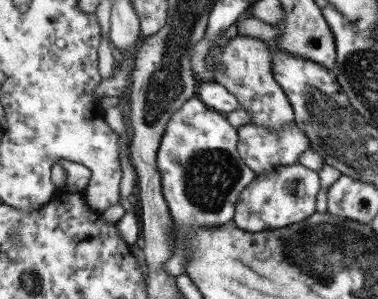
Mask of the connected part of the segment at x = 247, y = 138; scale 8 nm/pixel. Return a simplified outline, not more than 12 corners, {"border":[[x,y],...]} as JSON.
{"border":[[293,121],[237,126],[236,152],[254,176],[296,164],[308,150]]}

